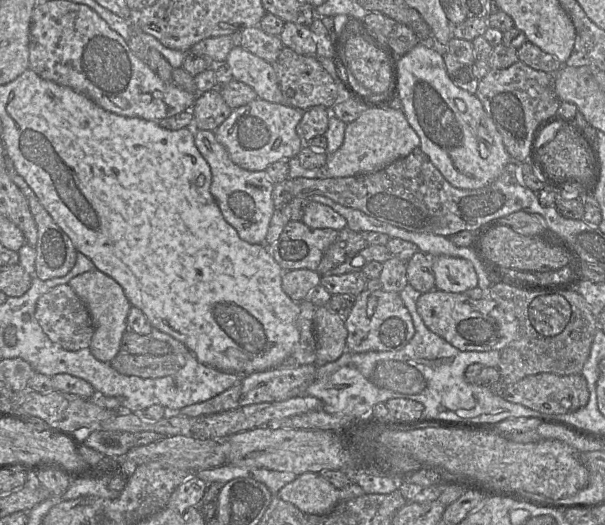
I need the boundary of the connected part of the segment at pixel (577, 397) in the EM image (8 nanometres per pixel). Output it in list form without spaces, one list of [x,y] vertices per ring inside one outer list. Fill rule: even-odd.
[[[540,373],[526,376],[516,383],[507,385],[502,398],[543,414],[562,415],[573,413],[585,407],[589,401],[589,396],[587,381],[581,374],[556,375]]]

